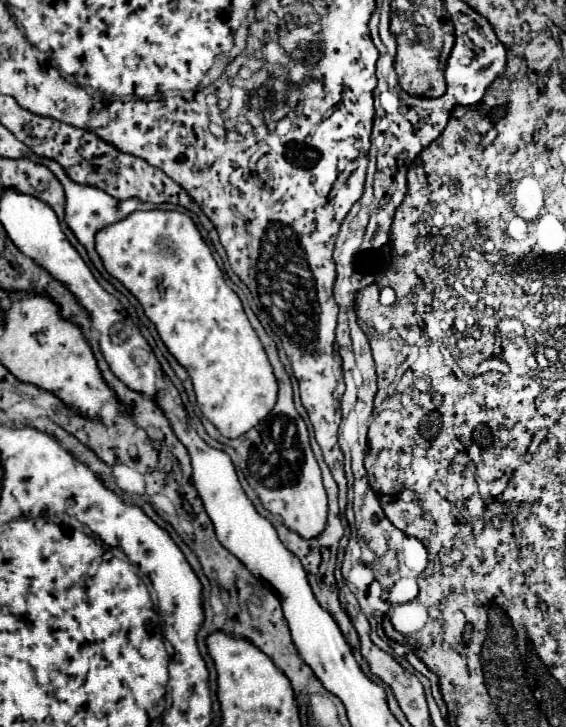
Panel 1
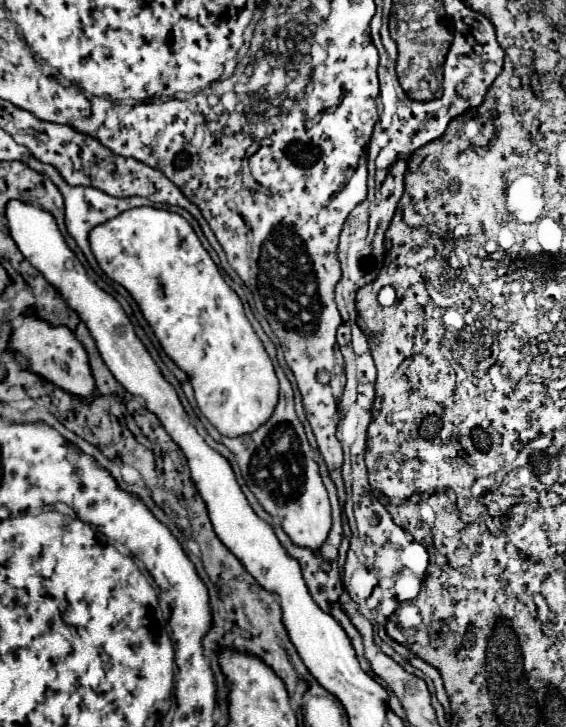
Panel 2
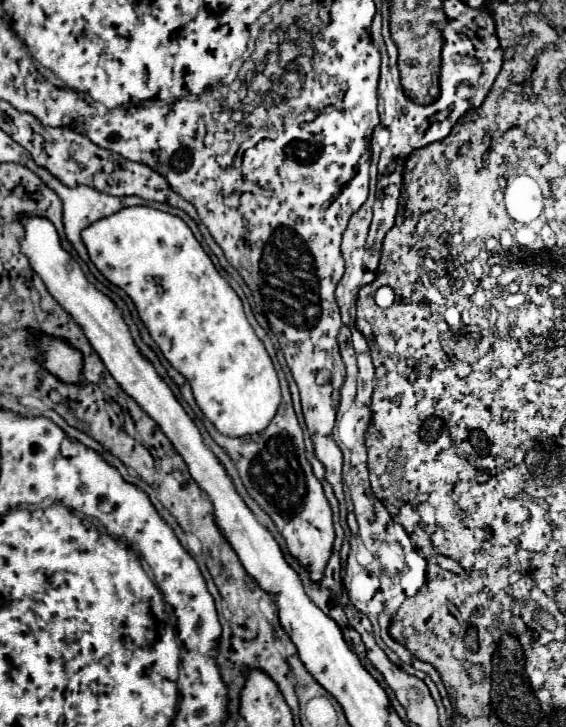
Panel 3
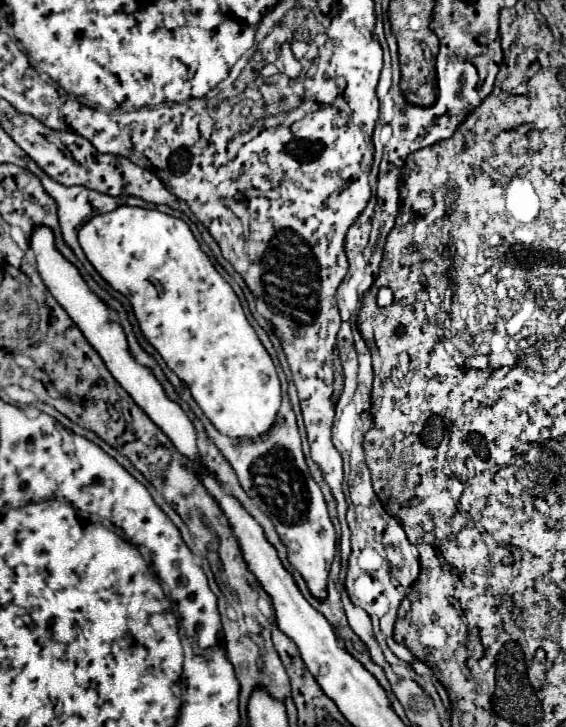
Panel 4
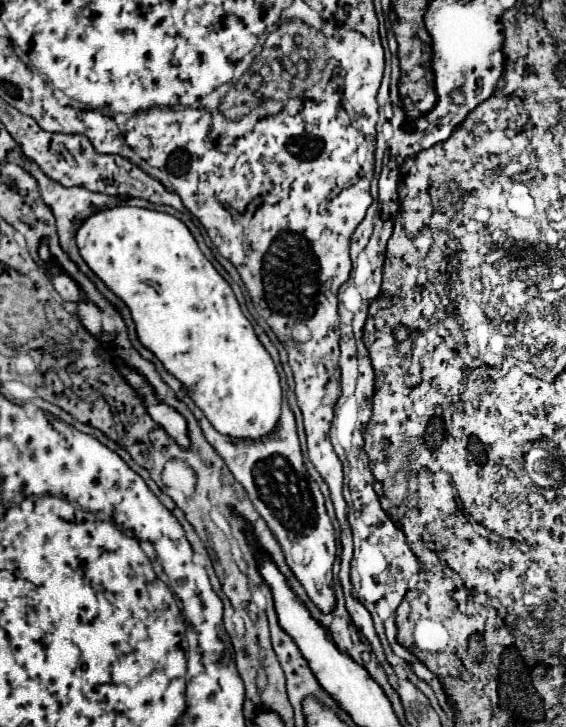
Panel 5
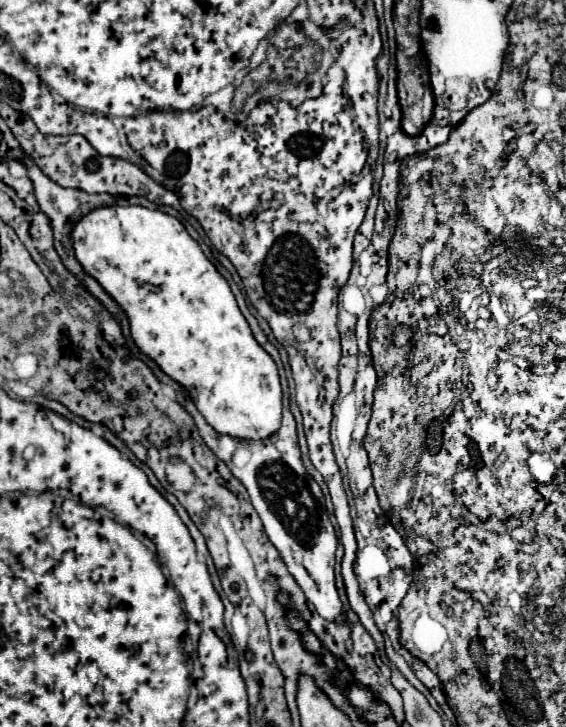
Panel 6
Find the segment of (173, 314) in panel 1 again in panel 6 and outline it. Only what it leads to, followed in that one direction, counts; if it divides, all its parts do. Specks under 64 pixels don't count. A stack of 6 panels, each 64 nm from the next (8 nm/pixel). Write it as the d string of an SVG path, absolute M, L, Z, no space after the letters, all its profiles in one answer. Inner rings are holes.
M106 206L106 208L96 208L92 210L88 216L84 216L84 220L80 220L76 224L76 228L72 230L72 246L76 248L76 258L80 260L80 264L84 266L84 270L94 276L102 288L122 306L122 310L128 314L130 320L130 332L132 338L136 342L136 346L148 354L152 360L156 360L156 364L176 382L180 382L192 402L196 404L196 408L202 412L202 416L208 420L208 424L220 432L220 434L228 434L232 438L246 438L246 440L262 440L268 438L272 432L276 432L280 428L280 420L282 420L282 388L280 388L280 376L278 376L278 368L274 364L274 360L270 358L270 354L254 340L252 330L246 322L246 318L242 316L236 298L230 290L230 284L224 280L224 276L216 270L216 266L204 256L202 248L198 246L198 242L186 232L186 228L170 214L164 214L160 210L148 210L144 206Z

